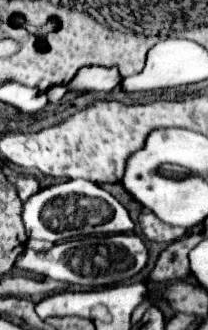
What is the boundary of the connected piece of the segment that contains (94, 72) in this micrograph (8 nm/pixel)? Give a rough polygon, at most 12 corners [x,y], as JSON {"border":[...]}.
{"border":[[85,67],[71,81],[77,91],[111,91],[121,83],[115,67]]}

